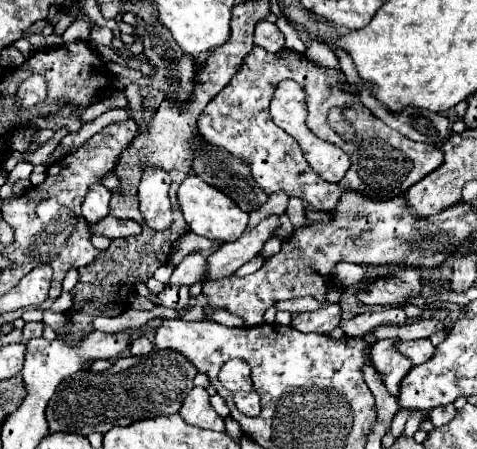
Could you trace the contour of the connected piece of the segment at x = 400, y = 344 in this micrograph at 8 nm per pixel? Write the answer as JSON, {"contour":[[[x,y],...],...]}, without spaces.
{"contour":[[[426,338],[426,340],[414,340],[414,342],[404,342],[404,340],[398,340],[396,342],[396,348],[412,360],[412,364],[424,364],[432,354],[434,354],[434,346],[432,342]]]}

